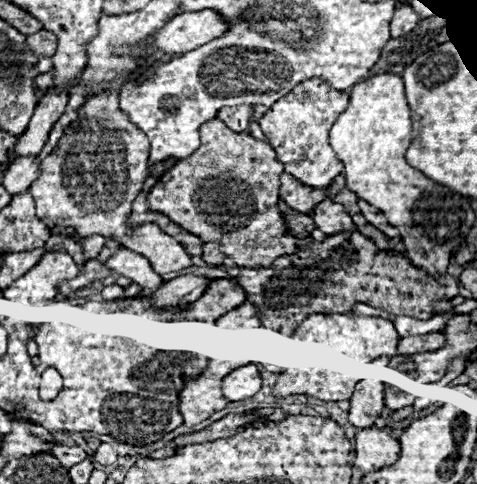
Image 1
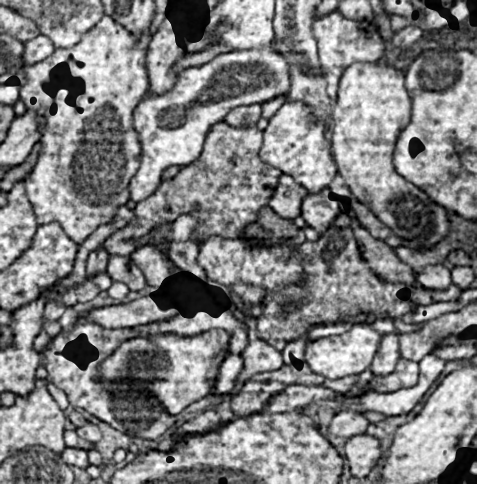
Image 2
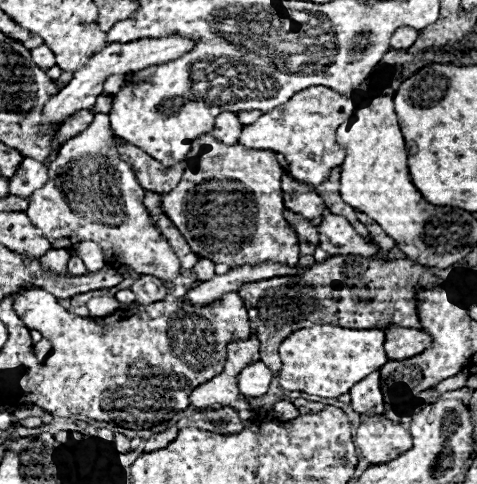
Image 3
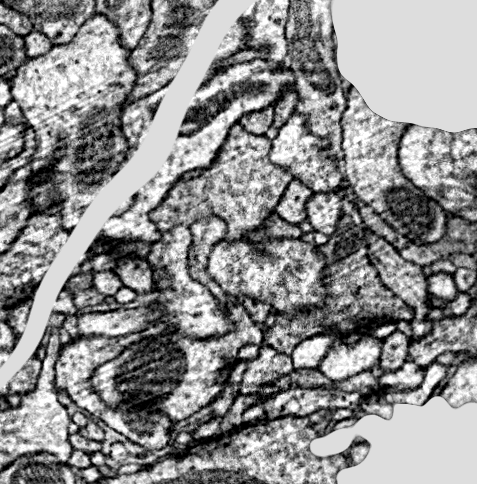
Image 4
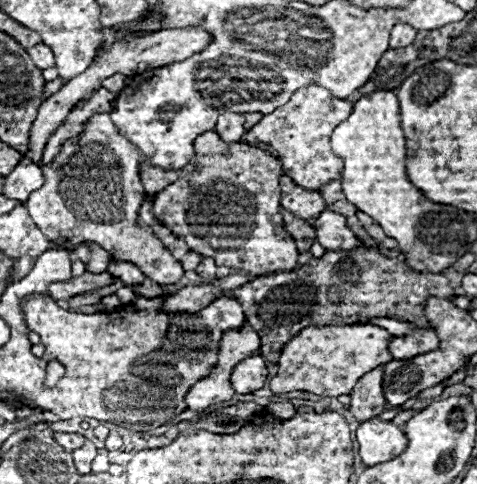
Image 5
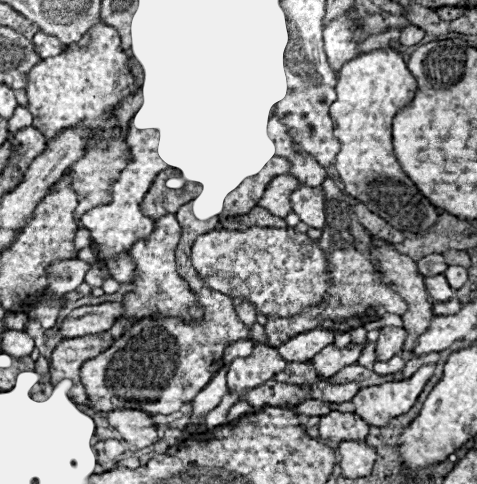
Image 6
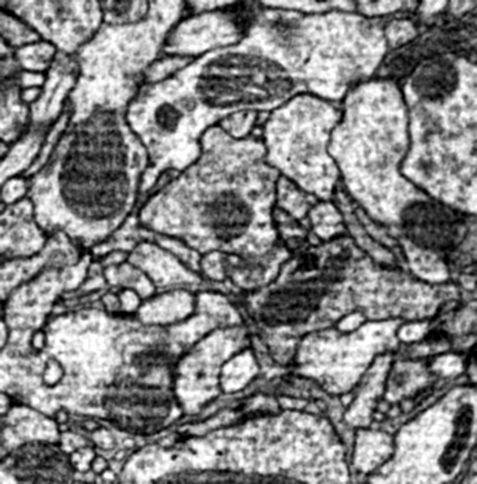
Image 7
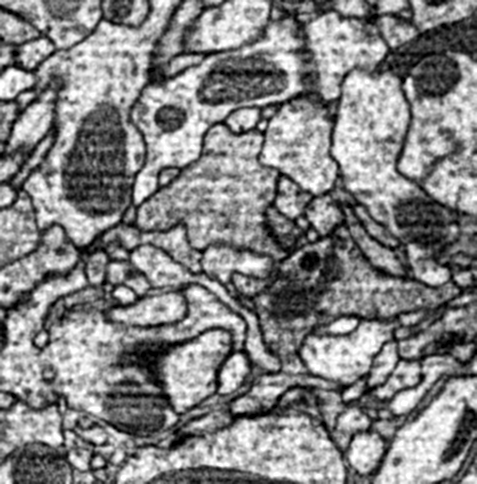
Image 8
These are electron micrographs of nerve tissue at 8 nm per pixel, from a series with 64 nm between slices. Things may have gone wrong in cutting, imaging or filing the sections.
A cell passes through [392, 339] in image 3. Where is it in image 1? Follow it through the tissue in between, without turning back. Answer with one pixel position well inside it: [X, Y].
[407, 345]

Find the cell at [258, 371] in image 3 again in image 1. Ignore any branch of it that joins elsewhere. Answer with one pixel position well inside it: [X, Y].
[242, 384]

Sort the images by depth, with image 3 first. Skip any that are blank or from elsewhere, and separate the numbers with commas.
3, 5, 1, 7, 8, 2, 4, 6

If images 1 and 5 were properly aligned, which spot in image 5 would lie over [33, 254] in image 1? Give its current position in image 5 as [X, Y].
[32, 260]

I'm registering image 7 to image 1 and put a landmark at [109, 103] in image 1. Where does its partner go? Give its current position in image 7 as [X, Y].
[107, 114]

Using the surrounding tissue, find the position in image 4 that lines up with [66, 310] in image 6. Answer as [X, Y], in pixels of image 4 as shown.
[74, 315]

